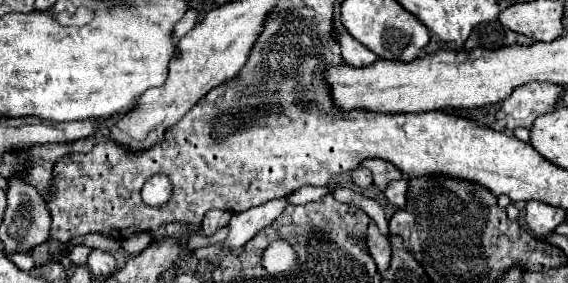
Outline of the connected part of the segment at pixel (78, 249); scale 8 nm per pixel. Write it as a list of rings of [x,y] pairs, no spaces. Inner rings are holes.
[[[79,244],[79,246],[75,246],[75,248],[71,250],[69,258],[71,258],[71,262],[73,262],[73,264],[83,266],[83,264],[85,264],[85,260],[87,260],[87,256],[89,256],[89,252],[91,252],[91,248],[87,248],[87,246]]]

